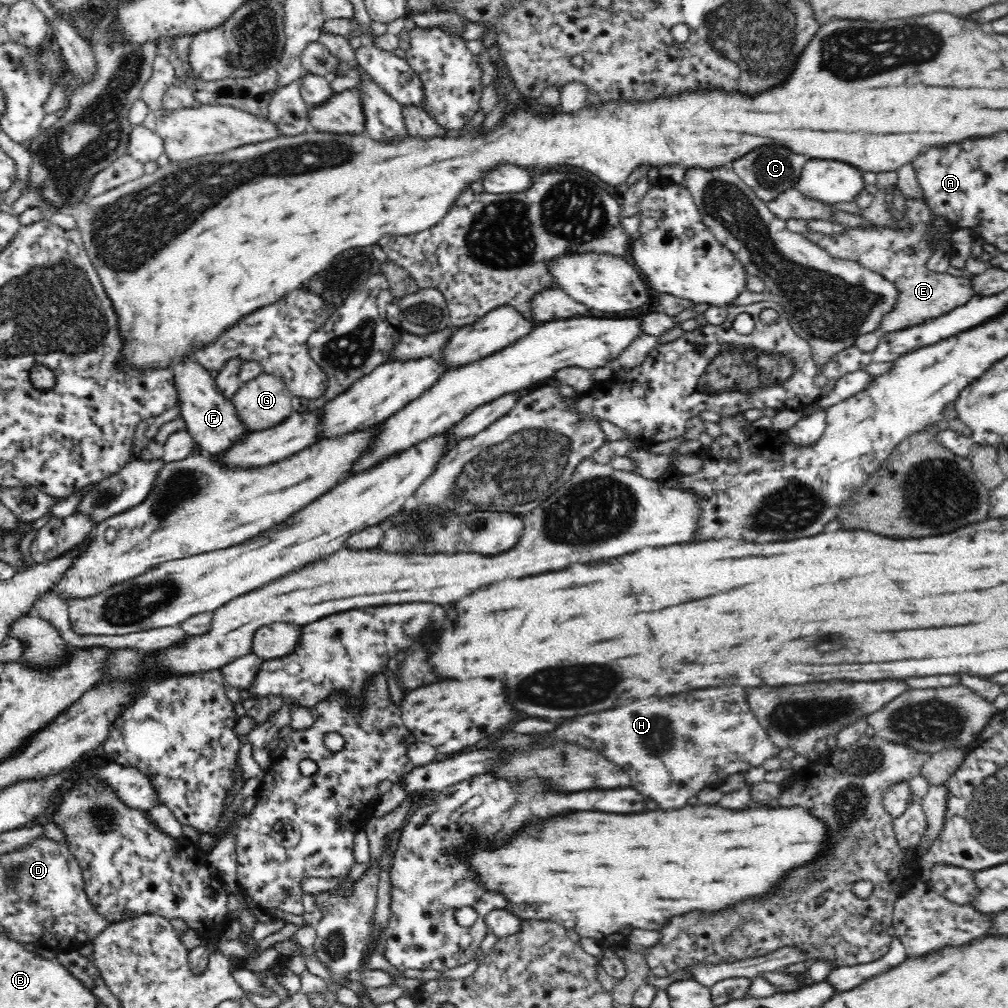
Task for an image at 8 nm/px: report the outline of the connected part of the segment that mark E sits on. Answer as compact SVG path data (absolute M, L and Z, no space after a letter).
M905 198L906 210L902 213L908 228L890 228L874 226L870 229L854 228L845 233L823 234L808 231L805 237L823 247L833 257L851 260L880 274L898 287L898 304L894 310L890 310L878 328L880 334L890 334L896 330L920 326L920 324L938 318L957 306L966 304L975 294L972 281L966 275L953 276L947 272L934 272L926 267L926 262L934 254L934 247L938 239L928 235L930 222L936 220L933 210L928 207L926 201Z

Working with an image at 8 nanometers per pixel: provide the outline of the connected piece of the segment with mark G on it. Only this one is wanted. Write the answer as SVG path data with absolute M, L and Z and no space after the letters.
M262 373L260 376L245 382L233 397L235 412L245 424L248 431L259 431L272 428L281 423L288 415L293 413L292 394L288 392L284 381Z

